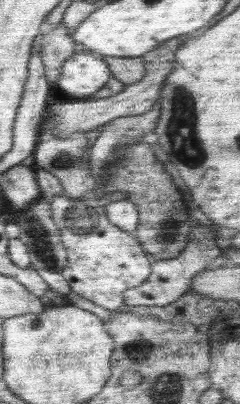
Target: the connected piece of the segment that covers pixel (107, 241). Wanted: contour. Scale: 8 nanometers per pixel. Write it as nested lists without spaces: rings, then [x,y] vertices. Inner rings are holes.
[[[64,194],[54,195],[50,197],[50,212],[60,230],[61,241],[66,247],[68,264],[60,270],[60,273],[68,281],[71,290],[110,311],[121,308],[124,305],[124,291],[138,286],[148,278],[152,263],[155,261],[154,257],[142,249],[136,236],[118,228],[108,220],[104,204],[100,204],[96,198],[72,199]]]

